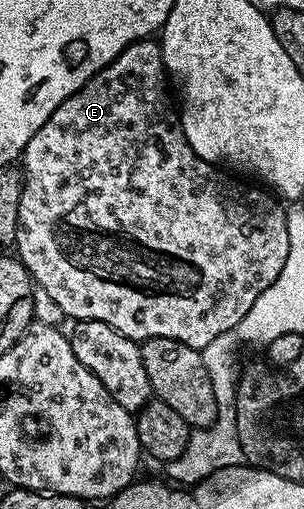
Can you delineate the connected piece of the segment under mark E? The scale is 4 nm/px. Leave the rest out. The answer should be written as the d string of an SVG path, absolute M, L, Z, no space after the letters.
M153 38L141 39L128 45L128 49L120 53L120 57L100 69L75 95L68 97L55 109L52 117L48 117L48 121L40 125L32 141L28 141L26 150L20 156L23 176L22 196L18 206L17 258L22 260L26 272L35 284L60 305L66 317L86 319L74 328L69 328L68 338L72 353L76 353L80 365L84 365L84 369L88 369L100 381L100 385L108 389L112 401L131 413L141 411L142 406L150 402L152 392L148 373L144 373L141 346L130 339L141 341L152 337L168 337L189 347L207 347L209 343L216 341L216 337L220 337L220 333L228 333L245 317L248 309L252 309L256 297L260 297L260 293L264 293L264 289L268 289L268 285L272 285L272 281L280 277L280 269L284 269L284 261L288 261L287 208L269 190L261 186L245 187L240 180L233 179L238 177L204 161L194 152L192 145L188 145L184 137L180 115L176 110L175 100L174 103L170 100L166 82L168 83L168 76L162 60L162 49Z

